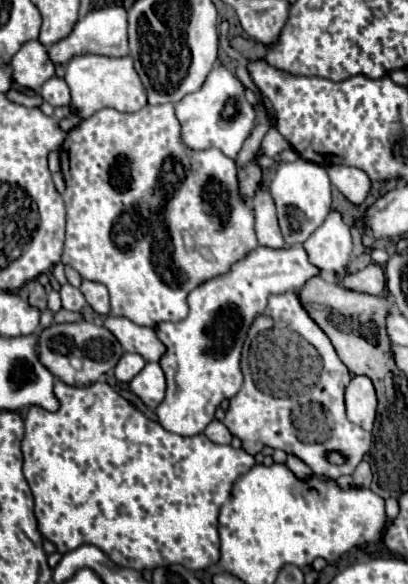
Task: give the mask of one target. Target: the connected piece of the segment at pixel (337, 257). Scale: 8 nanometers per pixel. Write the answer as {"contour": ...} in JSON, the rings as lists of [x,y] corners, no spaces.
{"contour":[[[337,211],[329,213],[323,225],[319,225],[311,237],[303,243],[303,249],[309,255],[309,261],[321,273],[343,275],[349,255],[351,255],[351,231],[343,223]]]}

